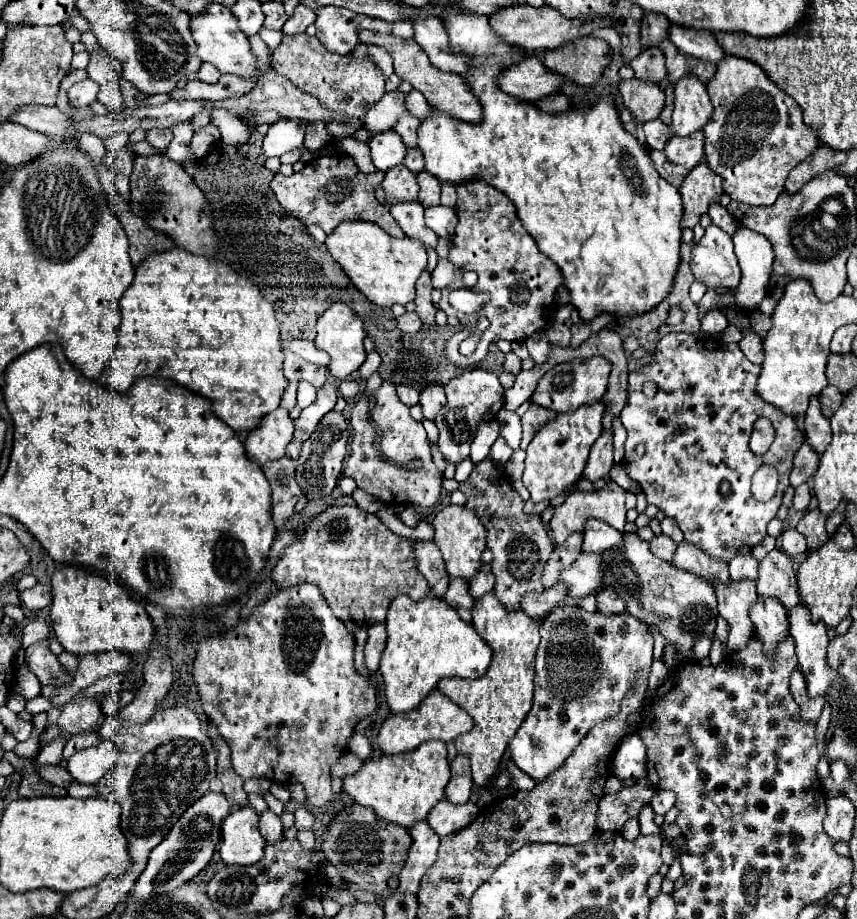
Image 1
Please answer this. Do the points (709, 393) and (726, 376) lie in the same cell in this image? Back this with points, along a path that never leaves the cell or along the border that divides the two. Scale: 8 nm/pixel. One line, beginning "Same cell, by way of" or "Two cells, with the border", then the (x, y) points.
Same cell, by way of (721, 386)

